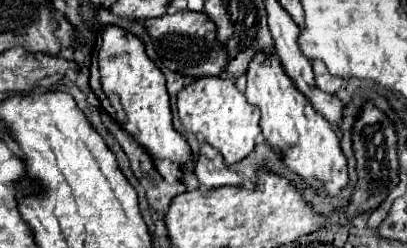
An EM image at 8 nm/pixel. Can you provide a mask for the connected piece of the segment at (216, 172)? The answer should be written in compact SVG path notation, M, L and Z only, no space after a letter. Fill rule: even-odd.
M206 143L200 145L200 157L196 161L194 173L200 181L200 185L204 185L206 189L218 189L218 187L226 187L226 185L232 185L232 187L244 185L242 177L236 171L232 171L230 167L226 167L222 161L222 155Z

